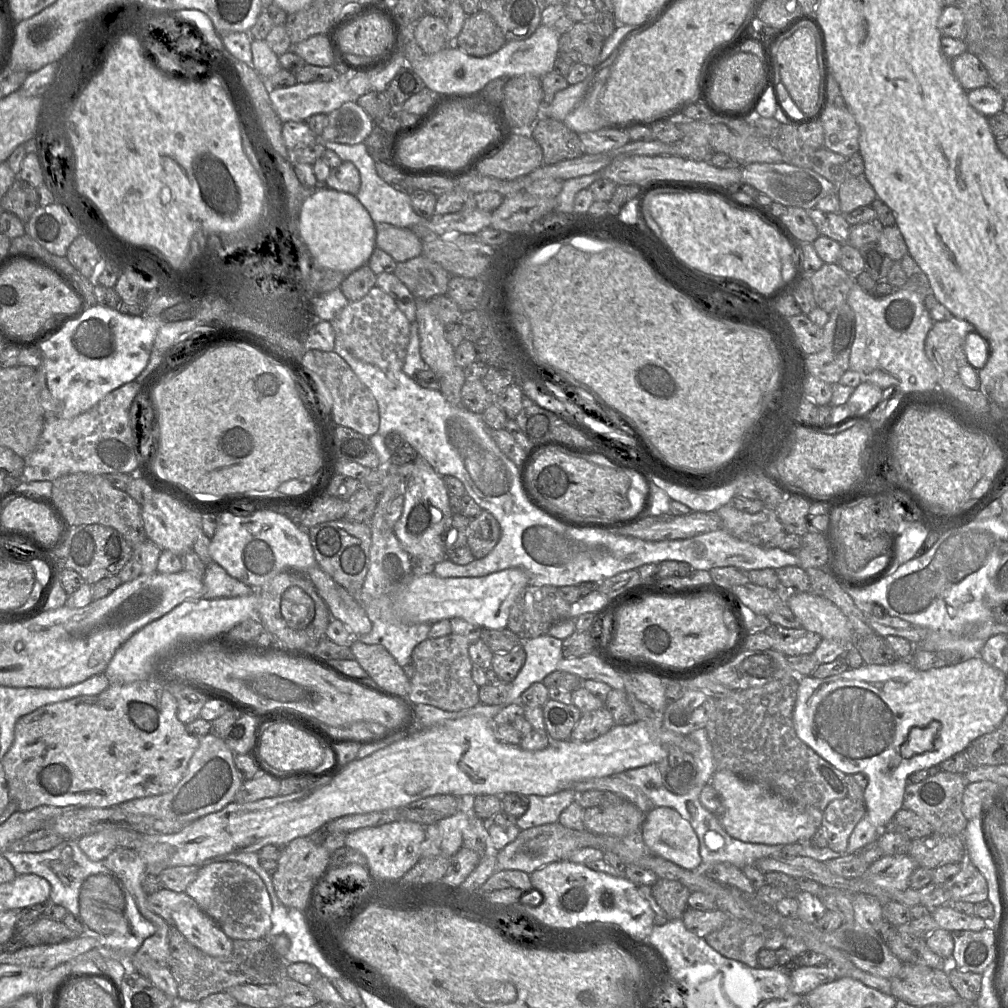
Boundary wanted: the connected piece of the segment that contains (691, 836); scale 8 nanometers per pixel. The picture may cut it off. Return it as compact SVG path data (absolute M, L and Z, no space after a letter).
M651 807L642 825L642 838L651 853L686 869L701 869L702 859L699 840L691 824L669 807Z

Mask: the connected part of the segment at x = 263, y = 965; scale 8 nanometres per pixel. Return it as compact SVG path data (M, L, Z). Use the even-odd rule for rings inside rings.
M171 927L169 933L169 968L177 983L179 999L199 1002L205 997L225 991L232 986L240 984L273 984L286 978L287 963L275 951L267 939L233 940L232 953L226 957L210 956L191 944L186 937L175 927Z

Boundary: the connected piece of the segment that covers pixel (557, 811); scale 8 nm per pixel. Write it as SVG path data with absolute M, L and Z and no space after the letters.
M563 790L549 796L530 795L529 808L519 818L516 826L520 830L558 822L559 816L578 796L574 790Z

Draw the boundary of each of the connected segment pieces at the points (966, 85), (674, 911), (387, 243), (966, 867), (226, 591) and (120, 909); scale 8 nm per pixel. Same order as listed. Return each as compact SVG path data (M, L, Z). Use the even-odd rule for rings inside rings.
M971 52L951 60L952 71L960 85L966 91L984 87L990 84L990 77L982 62Z
M658 878L651 887L652 895L658 905L665 912L668 921L682 919L688 907L688 898L691 891L675 880Z
M379 223L376 247L389 254L397 263L422 255L423 241L411 230L388 223Z
M967 858L961 863L960 871L944 883L951 893L951 900L976 904L987 899L988 885L985 877Z
M215 562L206 565L203 583L202 598L208 600L247 596L254 592L252 587L231 577Z
M64 840L54 848L39 853L12 852L1 853L12 865L17 875L34 874L49 882L51 886L50 901L63 906L82 925L83 935L95 938L99 946L107 947L122 954L134 954L144 940L156 931L153 923L140 913L131 892L119 877L103 861L92 861L78 846L77 840Z

